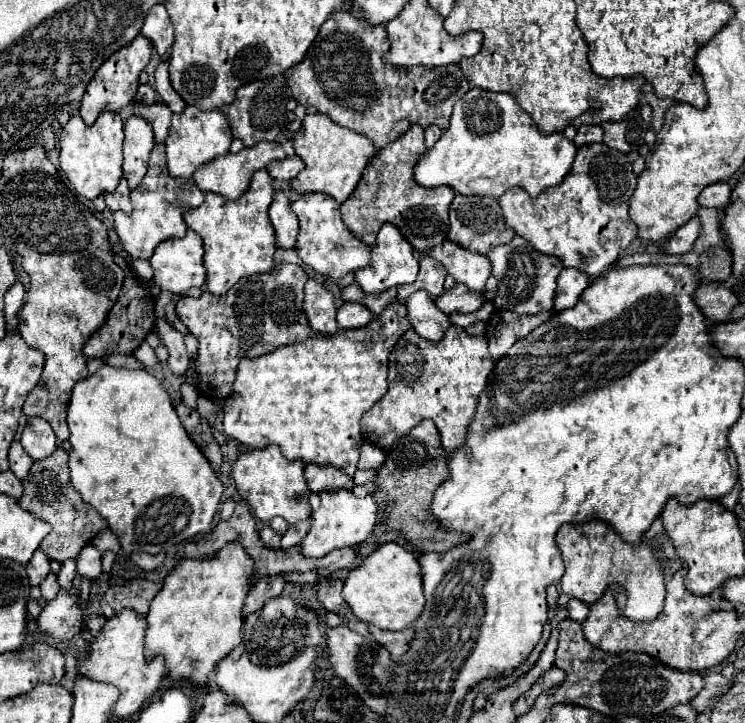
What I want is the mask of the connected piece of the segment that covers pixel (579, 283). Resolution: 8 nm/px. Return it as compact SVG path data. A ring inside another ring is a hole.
M563 269L557 277L557 291L555 291L555 307L553 311L563 311L569 307L575 307L579 295L589 285L589 275L573 269Z

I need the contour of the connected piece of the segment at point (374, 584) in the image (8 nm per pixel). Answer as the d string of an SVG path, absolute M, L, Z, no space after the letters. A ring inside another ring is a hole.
M383 543L365 559L365 563L361 563L361 567L349 573L345 579L343 597L351 611L369 625L389 631L411 627L411 623L421 617L425 605L421 565L417 557L399 543Z

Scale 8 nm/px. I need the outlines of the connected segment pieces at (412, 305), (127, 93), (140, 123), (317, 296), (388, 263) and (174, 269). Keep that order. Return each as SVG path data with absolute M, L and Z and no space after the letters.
M415 291L405 301L405 305L407 305L409 321L421 337L425 337L429 341L441 341L443 339L447 327L451 325L449 315L439 311L435 307L435 303L429 299L429 295L425 295L425 291Z
M137 35L137 39L133 39L127 47L123 47L121 51L113 53L99 69L97 75L93 77L93 83L89 83L83 99L81 99L81 117L87 125L93 125L95 119L99 117L101 111L105 111L111 105L111 111L119 111L123 107L127 107L131 103L131 99L137 93L139 87L139 73L147 67L149 57L151 57L151 43L149 39L145 39L143 35Z
M129 117L125 121L125 139L123 139L123 175L131 189L135 189L147 173L149 153L153 147L151 125L143 117Z
M309 279L305 285L303 309L307 313L313 331L323 335L333 335L339 329L335 321L335 313L337 313L335 295L329 289L325 289L325 285L319 283L317 279Z
M385 223L379 229L377 241L371 249L371 263L365 269L355 271L355 281L357 285L367 291L367 293L381 293L391 287L399 287L403 283L413 283L417 277L417 259L413 257L413 247L411 243L397 231L397 227Z
M191 229L181 239L167 239L157 245L149 263L155 273L153 281L159 289L183 295L191 287L205 285L203 241Z

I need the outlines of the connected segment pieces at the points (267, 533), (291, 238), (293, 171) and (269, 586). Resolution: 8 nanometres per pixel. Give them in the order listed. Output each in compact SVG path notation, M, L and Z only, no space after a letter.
M267 525L267 527L263 527L261 531L259 531L259 535L261 535L261 539L263 539L263 543L269 547L269 549L279 549L279 541L281 541L281 537Z
M283 189L275 191L273 203L269 207L269 217L275 227L277 247L285 247L285 249L295 247L299 223L297 223L297 217L291 213L291 199Z
M297 155L293 157L285 157L281 161L273 161L269 167L267 167L267 173L273 177L273 179L283 179L283 181L291 181L297 177L297 173L305 167L305 163L301 163L301 159L297 159Z
M285 575L261 577L261 579L255 583L255 587L249 591L247 599L245 599L245 609L243 609L243 615L249 615L249 613L259 611L267 599L281 595L281 591L285 589L285 585L287 585Z

